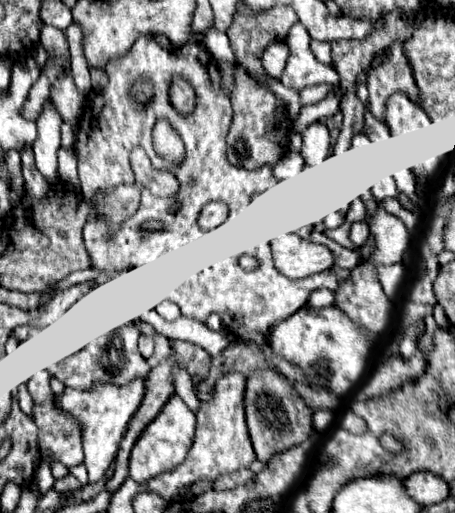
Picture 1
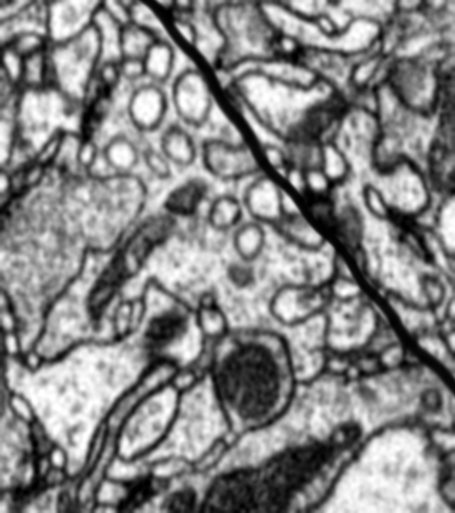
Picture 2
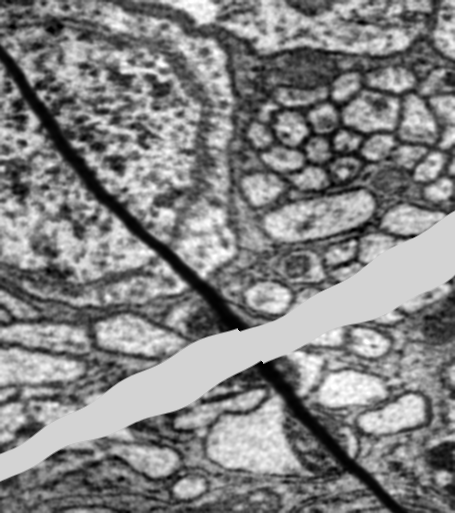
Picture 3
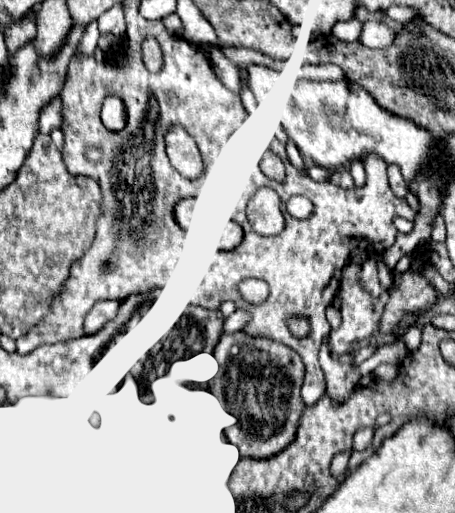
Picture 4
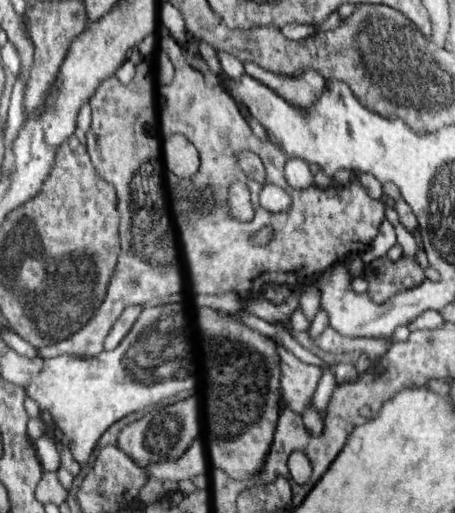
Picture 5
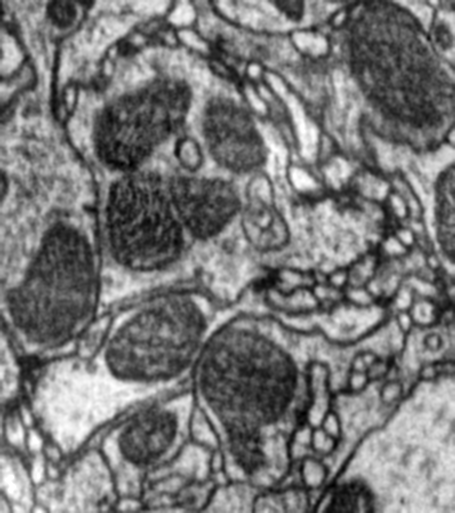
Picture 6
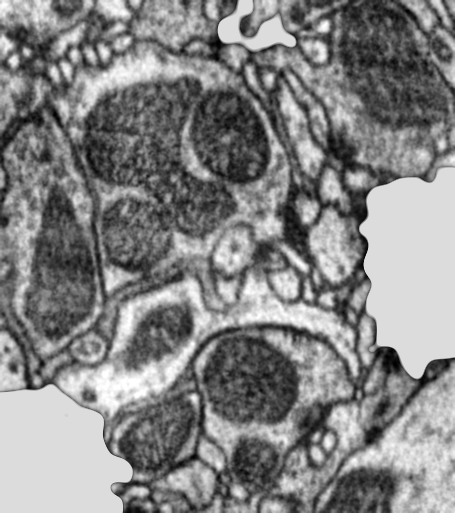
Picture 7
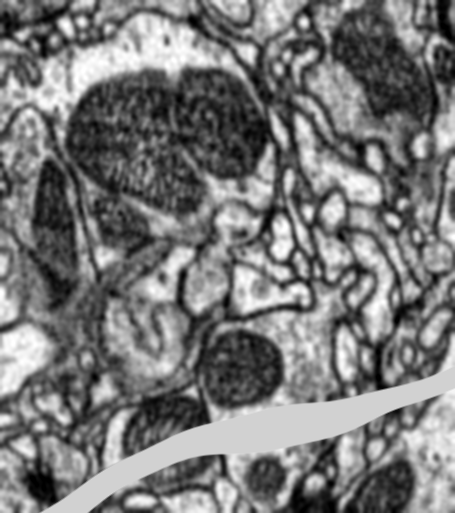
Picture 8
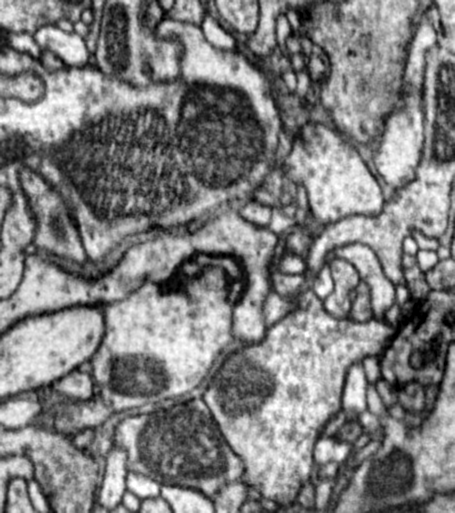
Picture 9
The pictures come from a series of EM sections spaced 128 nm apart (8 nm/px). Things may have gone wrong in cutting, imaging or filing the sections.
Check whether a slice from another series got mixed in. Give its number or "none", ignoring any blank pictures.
3

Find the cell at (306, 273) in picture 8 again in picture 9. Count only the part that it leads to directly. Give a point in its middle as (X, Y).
(425, 204)

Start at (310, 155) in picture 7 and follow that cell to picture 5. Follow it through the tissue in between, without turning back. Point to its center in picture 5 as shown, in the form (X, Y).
(304, 88)

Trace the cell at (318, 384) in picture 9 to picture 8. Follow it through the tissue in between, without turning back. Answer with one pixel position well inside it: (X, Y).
(262, 376)

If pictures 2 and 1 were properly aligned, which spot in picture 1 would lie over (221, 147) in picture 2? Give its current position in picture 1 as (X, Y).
(211, 151)

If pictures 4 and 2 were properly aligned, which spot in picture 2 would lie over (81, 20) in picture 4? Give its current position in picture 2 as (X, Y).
(111, 25)

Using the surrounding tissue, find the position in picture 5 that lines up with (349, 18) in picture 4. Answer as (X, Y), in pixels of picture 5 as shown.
(331, 13)

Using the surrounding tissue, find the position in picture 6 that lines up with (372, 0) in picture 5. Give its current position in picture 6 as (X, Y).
(381, 0)

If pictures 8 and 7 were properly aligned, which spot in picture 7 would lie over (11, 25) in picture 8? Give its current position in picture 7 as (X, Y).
(16, 38)

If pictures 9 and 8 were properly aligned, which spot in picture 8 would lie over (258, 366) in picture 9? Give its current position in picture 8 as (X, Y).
(251, 349)

